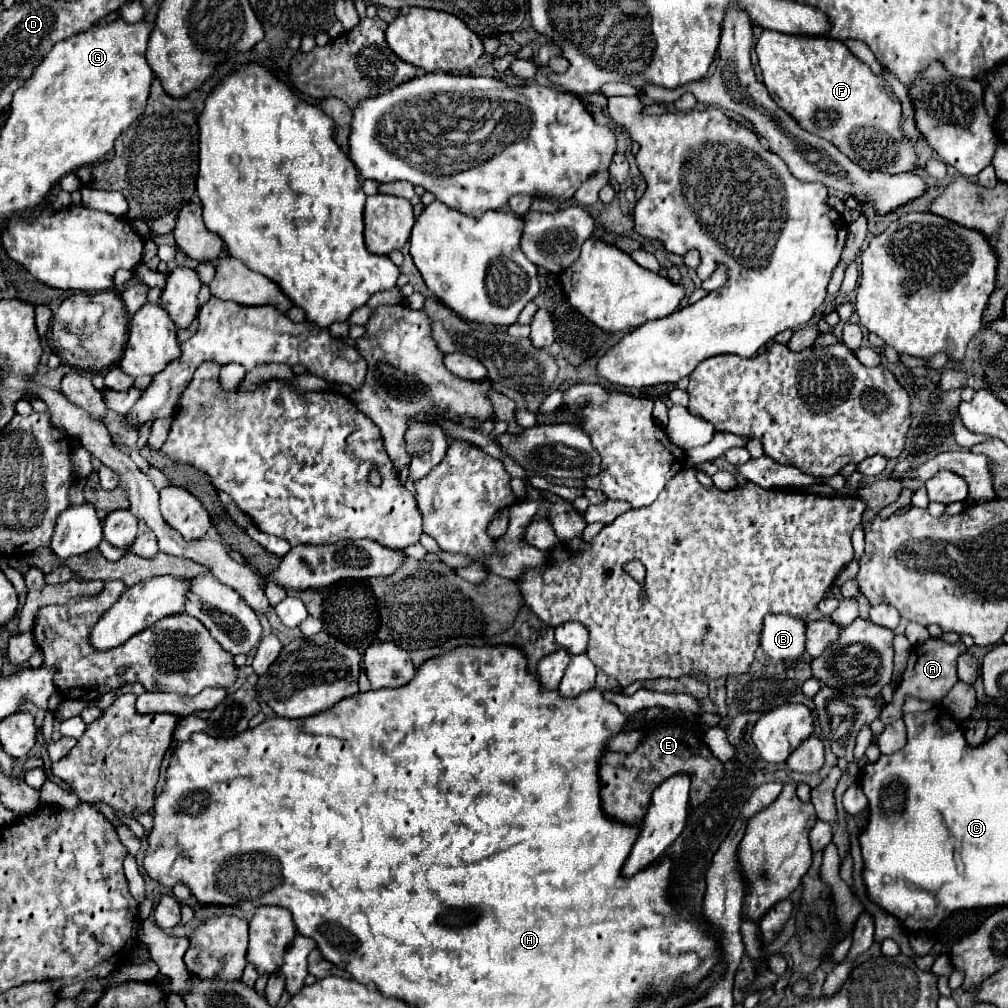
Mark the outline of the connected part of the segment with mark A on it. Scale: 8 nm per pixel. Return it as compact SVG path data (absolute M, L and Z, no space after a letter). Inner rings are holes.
M930 638L928 642L914 646L910 660L908 660L908 668L902 674L902 682L898 684L898 688L894 690L894 700L892 704L884 706L884 710L880 712L880 720L884 724L892 724L894 720L898 720L900 716L900 708L904 702L904 696L914 696L918 700L944 700L944 696L952 690L952 686L960 680L958 678L958 668L956 668L956 658L960 652L964 652L964 644L944 644L940 638Z

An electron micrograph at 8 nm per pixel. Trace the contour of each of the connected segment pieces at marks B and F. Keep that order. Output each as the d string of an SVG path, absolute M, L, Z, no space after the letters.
M786 614L766 616L760 632L760 648L764 650L766 660L798 660L804 654L804 624L804 620Z
M764 30L756 42L756 54L760 60L758 64L762 70L762 82L766 84L768 92L780 108L784 108L798 120L804 130L830 140L852 162L860 166L872 166L872 170L900 174L908 172L914 166L916 152L902 142L902 134L898 130L902 112L900 100L884 86L884 82L876 74L872 74L872 70L864 62L860 62L846 48L844 42L830 38L826 40L824 36L794 36Z

